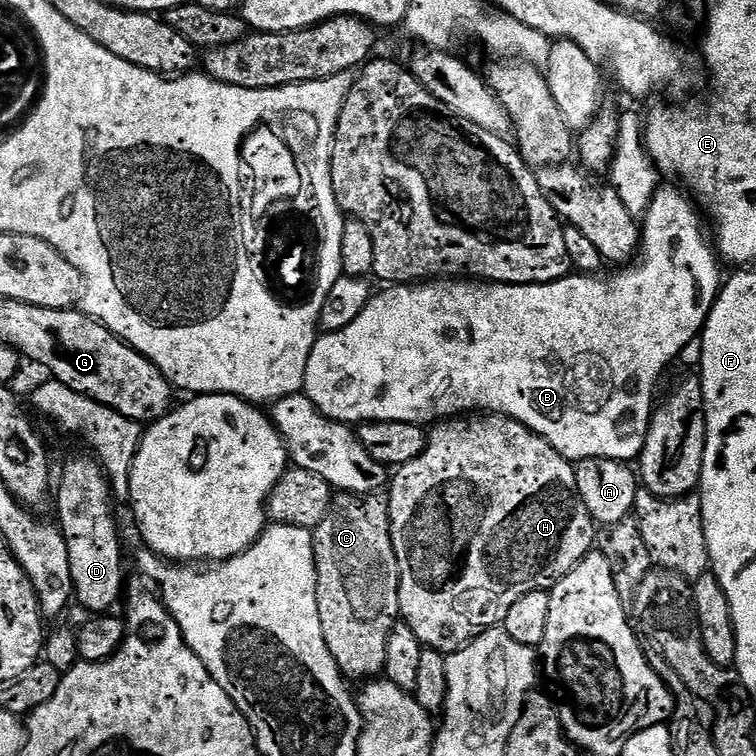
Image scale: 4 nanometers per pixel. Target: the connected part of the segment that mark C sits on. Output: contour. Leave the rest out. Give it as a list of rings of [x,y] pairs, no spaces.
[[[345,495],[341,499],[344,501],[341,504],[339,501],[312,532],[316,555],[318,618],[322,618],[322,634],[334,662],[340,668],[340,675],[349,681],[368,682],[383,673],[390,630],[400,620],[398,554],[394,554],[387,503],[383,499],[376,499],[380,498]]]

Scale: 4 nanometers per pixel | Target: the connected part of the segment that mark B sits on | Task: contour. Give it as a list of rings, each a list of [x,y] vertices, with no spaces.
[[[665,186],[657,188],[648,212],[642,219],[642,239],[638,259],[613,271],[616,273],[606,277],[605,280],[600,274],[569,274],[563,280],[555,280],[549,284],[493,284],[477,282],[472,278],[441,278],[431,282],[420,282],[415,286],[411,284],[388,286],[383,289],[385,292],[377,291],[369,300],[368,308],[362,310],[362,314],[358,314],[358,318],[354,318],[350,326],[337,332],[324,332],[317,339],[306,362],[303,395],[308,396],[310,402],[314,402],[314,406],[323,416],[349,426],[378,422],[432,426],[449,418],[463,417],[465,414],[508,416],[512,420],[522,422],[532,432],[538,433],[567,460],[579,462],[590,458],[606,458],[621,462],[639,461],[648,427],[652,425],[654,411],[652,399],[656,396],[660,375],[667,370],[668,363],[692,339],[693,343],[703,333],[704,323],[708,320],[712,304],[722,287],[722,275],[720,276],[722,264],[709,233],[707,236],[703,226],[700,225],[701,213],[695,203],[692,205],[688,201],[689,193],[677,188]]]

